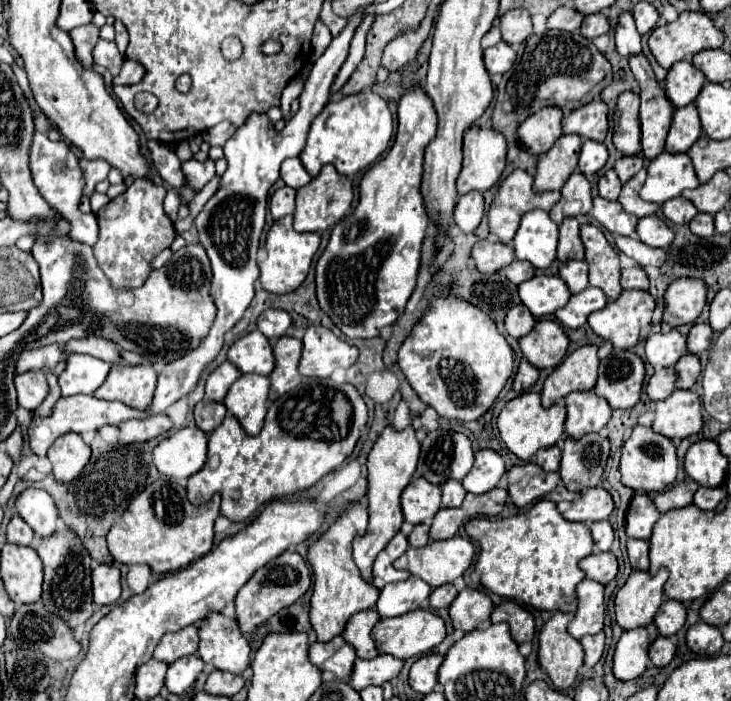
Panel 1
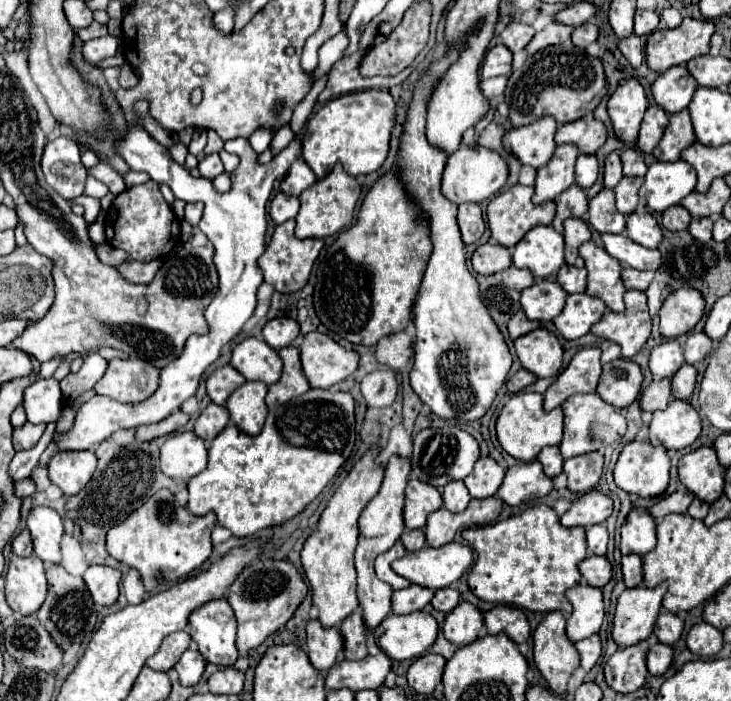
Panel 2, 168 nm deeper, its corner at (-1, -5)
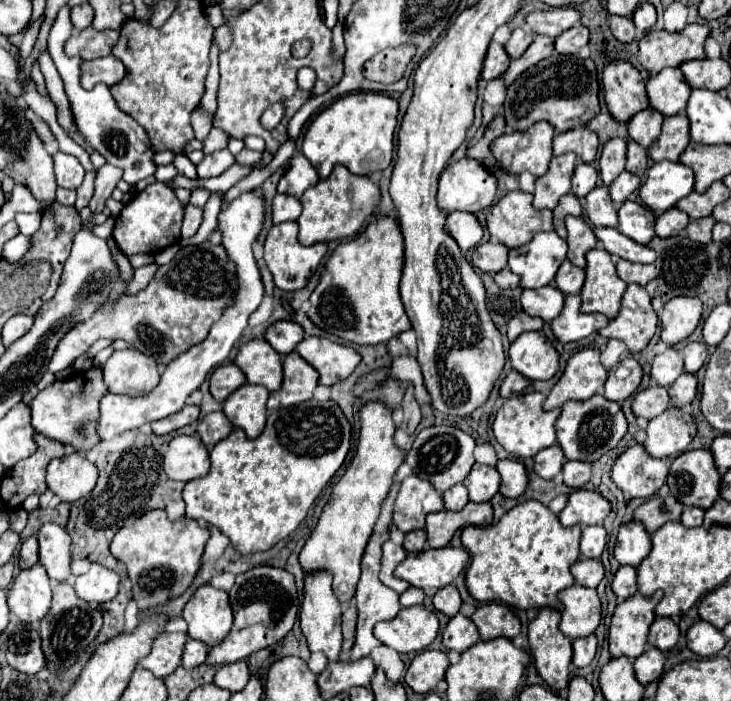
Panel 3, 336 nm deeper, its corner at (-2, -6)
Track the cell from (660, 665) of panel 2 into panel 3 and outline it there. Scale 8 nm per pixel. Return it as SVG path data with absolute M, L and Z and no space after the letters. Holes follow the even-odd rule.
M647 646L645 652L635 658L633 668L635 668L635 676L641 684L649 684L653 680L657 680L663 674L663 664L665 664L665 654L659 652L659 648L655 646Z

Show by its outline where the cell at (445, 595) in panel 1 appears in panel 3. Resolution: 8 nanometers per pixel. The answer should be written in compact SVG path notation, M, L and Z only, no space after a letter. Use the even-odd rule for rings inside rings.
M449 584L441 590L437 590L437 594L433 596L433 606L447 616L455 616L461 606L461 596L459 596L457 588L453 584Z

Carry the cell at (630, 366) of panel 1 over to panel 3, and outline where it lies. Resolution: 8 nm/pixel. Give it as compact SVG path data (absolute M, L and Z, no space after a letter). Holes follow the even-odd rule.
M635 358L621 360L613 370L609 370L609 378L603 388L603 396L613 402L627 400L641 382L641 366Z

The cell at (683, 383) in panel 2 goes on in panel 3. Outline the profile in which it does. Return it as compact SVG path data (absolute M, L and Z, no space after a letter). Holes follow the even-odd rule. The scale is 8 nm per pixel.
M685 372L683 376L679 376L679 380L675 380L675 384L667 386L667 392L675 408L685 408L697 396L697 378Z

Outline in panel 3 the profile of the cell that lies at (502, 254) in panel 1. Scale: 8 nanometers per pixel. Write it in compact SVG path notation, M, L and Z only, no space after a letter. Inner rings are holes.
M487 242L487 244L479 244L473 250L471 256L471 264L487 274L497 274L499 270L503 270L507 266L507 254L509 248L499 244L499 242Z

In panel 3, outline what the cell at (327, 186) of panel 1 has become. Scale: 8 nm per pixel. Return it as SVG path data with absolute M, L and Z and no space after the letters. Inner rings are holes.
M335 166L331 176L319 180L301 196L303 214L299 216L299 242L311 246L317 242L331 242L353 238L363 228L365 220L373 216L381 202L381 190L369 176L355 176L343 166Z

